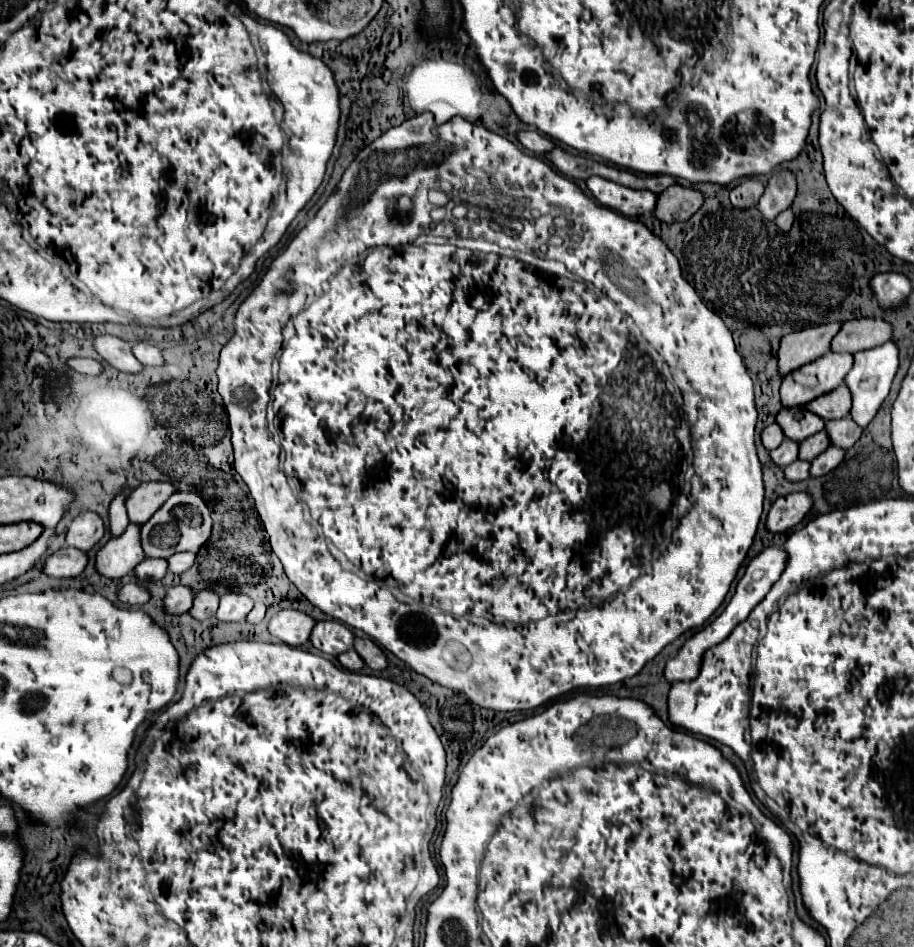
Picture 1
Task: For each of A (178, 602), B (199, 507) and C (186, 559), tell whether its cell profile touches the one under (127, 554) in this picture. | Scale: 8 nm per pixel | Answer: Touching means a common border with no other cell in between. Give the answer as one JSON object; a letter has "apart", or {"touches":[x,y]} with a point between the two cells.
{"A":"apart","B":{"touches":[140,542]},"C":"apart"}

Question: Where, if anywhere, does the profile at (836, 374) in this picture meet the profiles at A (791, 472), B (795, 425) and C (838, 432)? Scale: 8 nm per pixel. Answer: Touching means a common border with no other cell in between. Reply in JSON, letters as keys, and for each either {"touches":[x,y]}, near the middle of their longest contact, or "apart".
{"A":"apart","B":{"touches":[791,406]},"C":"apart"}

